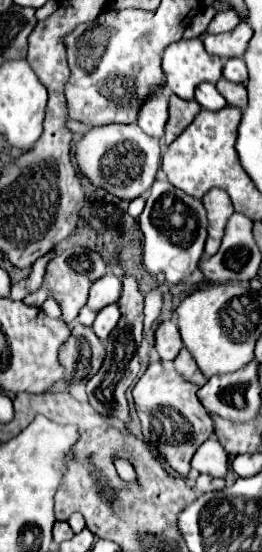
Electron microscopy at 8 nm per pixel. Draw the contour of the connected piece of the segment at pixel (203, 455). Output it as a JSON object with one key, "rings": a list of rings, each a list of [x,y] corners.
{"rings":[[[212,435],[204,441],[192,457],[192,469],[198,473],[206,473],[212,477],[226,477],[228,473],[228,453],[220,445],[220,441]]]}

